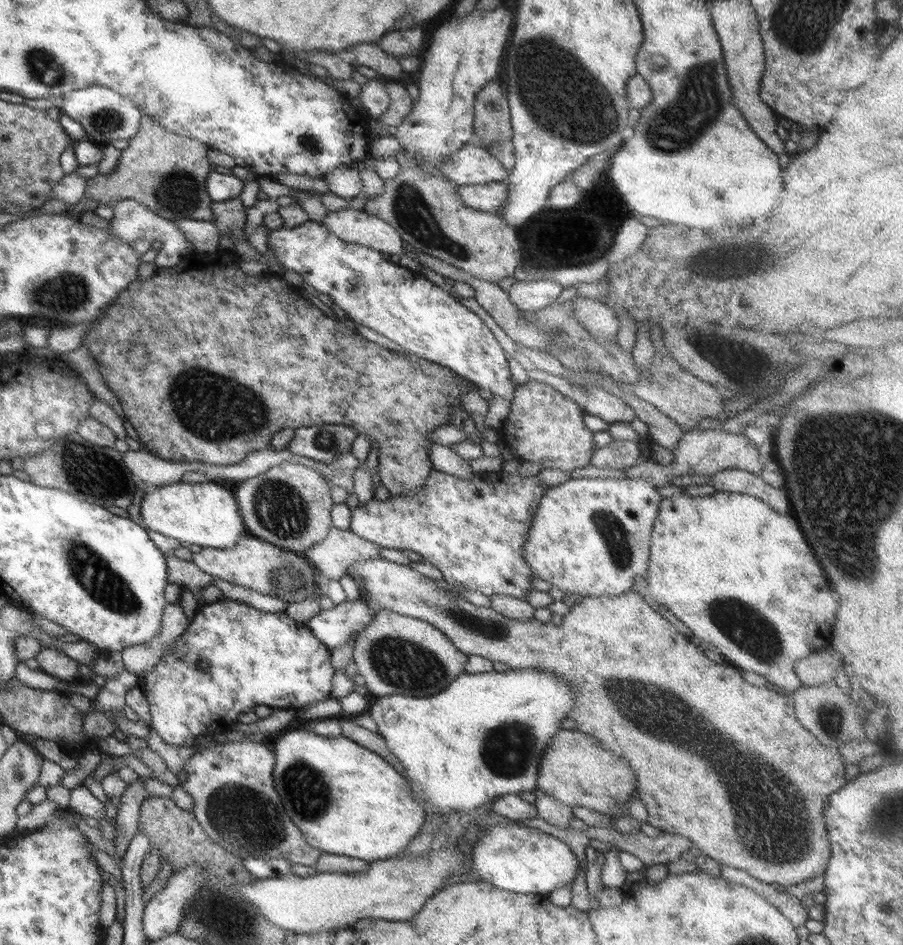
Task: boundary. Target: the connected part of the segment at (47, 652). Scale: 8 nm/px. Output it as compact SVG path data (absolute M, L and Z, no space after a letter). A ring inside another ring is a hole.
M42 646L35 659L40 670L58 678L61 683L70 682L78 675L78 662L56 648Z

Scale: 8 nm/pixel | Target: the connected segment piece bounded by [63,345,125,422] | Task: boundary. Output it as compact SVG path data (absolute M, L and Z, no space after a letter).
M81 345L76 350L67 353L63 358L72 370L86 380L86 385L94 392L95 396L110 405L124 422L123 406L114 392L110 390L100 371L100 364L96 362L92 351L88 347Z

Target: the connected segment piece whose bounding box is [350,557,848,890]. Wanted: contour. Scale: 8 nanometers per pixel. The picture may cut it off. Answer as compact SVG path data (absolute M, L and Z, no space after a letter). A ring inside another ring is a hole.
M379 557L354 565L350 576L354 576L363 584L363 596L373 608L375 616L380 611L388 609L410 618L416 618L441 630L452 641L452 644L464 654L478 655L492 662L503 662L508 668L514 670L547 670L549 673L566 679L573 686L575 698L578 696L576 698L576 706L572 707L574 710L570 711L572 714L569 716L578 725L575 730L585 732L597 738L609 751L617 754L624 762L631 766L631 769L637 776L636 790L640 793L639 798L645 804L648 813L648 821L646 823L650 824L650 826L655 826L664 833L670 832L689 838L693 844L698 846L710 858L713 858L715 862L742 869L748 875L752 875L762 882L774 884L783 890L789 886L797 885L802 881L824 874L828 861L831 858L831 842L823 815L824 807L830 795L848 783L846 782L846 777L844 777L845 764L840 758L837 747L822 746L820 741L798 722L792 698L780 695L776 693L776 690L773 691L767 687L758 688L757 686L748 684L742 678L741 671L733 665L719 665L714 661L708 660L708 657L703 652L703 646L696 646L696 652L694 652L694 644L688 642L688 638L684 634L680 634L658 611L654 611L648 605L648 602L644 601L644 597L640 593L629 590L620 596L583 597L580 603L570 608L568 614L562 617L562 623L557 626L552 621L544 623L535 618L522 621L506 618L492 607L476 606L455 593L441 591L432 582L433 580L425 578L409 566L398 565ZM672 712L686 712L686 720L698 720L698 738L690 732L690 728L684 728L682 722L676 716L672 716ZM724 774L726 776L734 774L734 792L732 794L726 788Z

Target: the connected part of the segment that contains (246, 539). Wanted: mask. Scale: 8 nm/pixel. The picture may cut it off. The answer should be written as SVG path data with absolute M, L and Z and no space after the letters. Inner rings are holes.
M245 534L234 548L206 548L194 553L192 561L202 572L220 578L230 584L279 598L288 604L300 602L302 599L313 599L320 595L316 578L316 568L302 554L286 551L264 542L259 538Z

